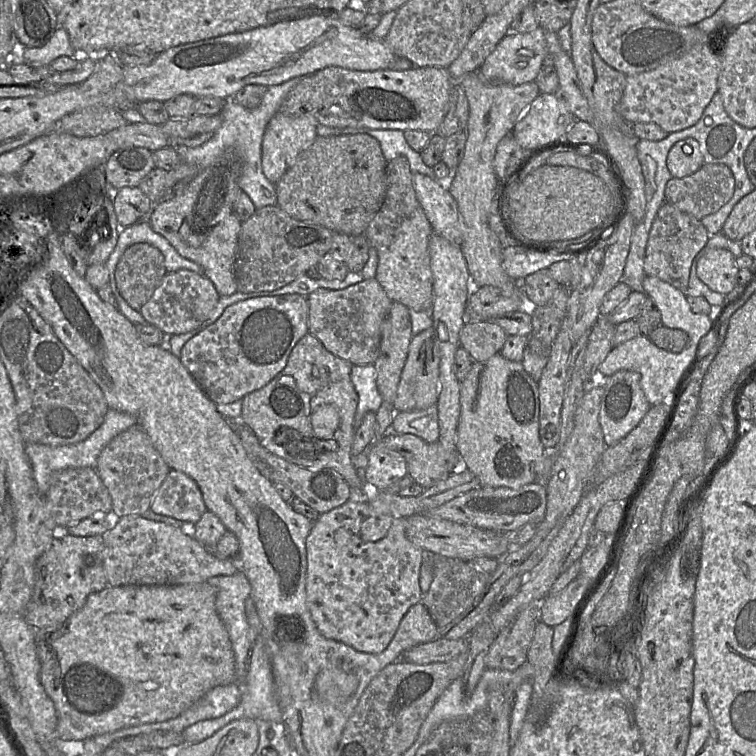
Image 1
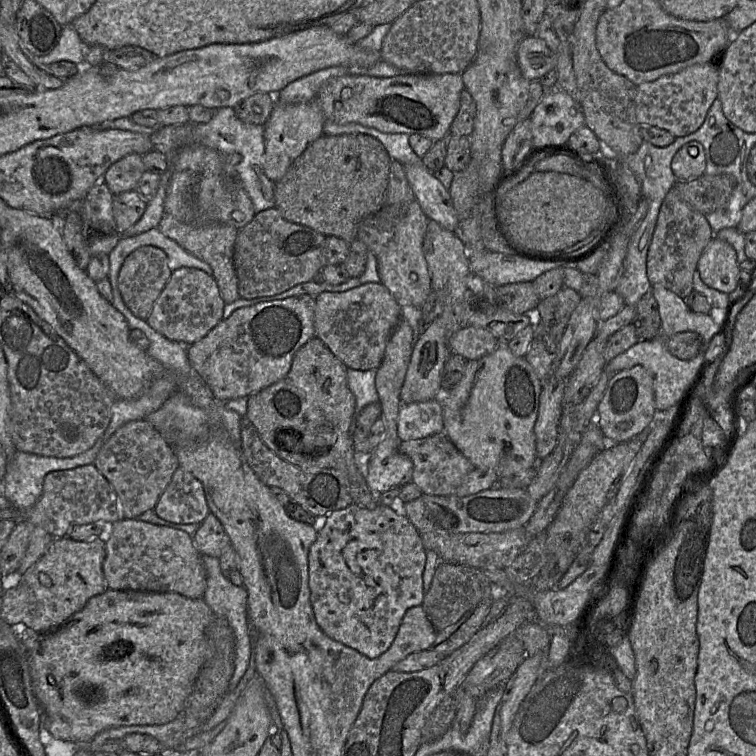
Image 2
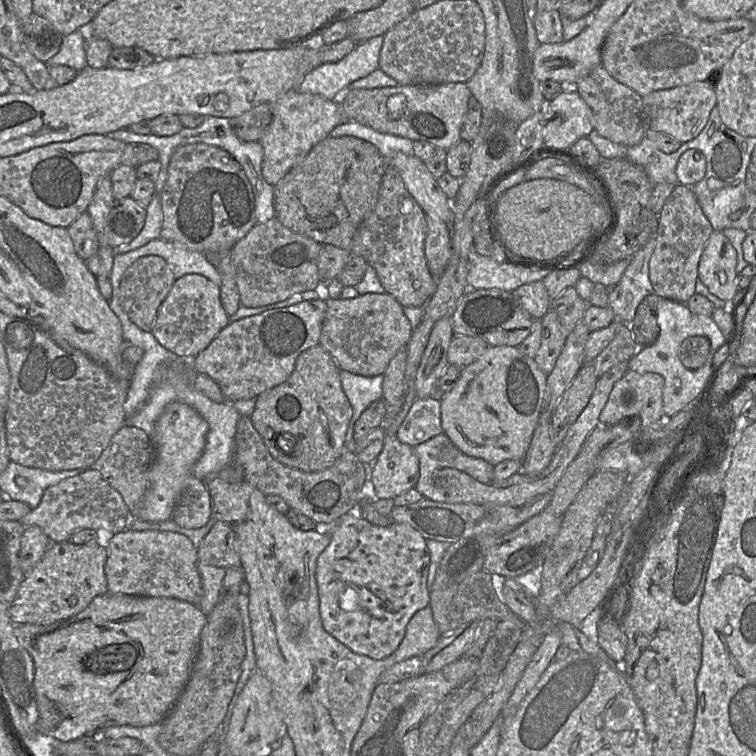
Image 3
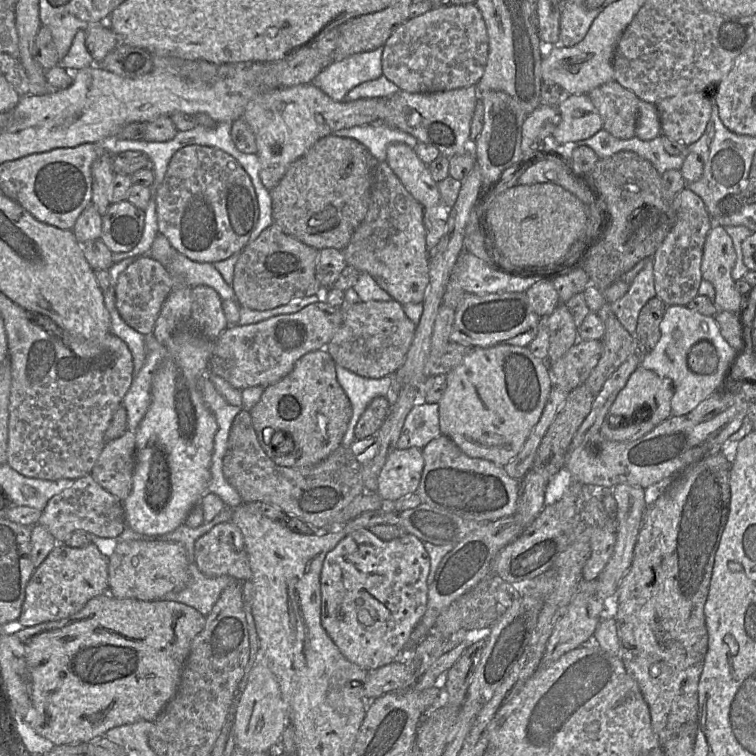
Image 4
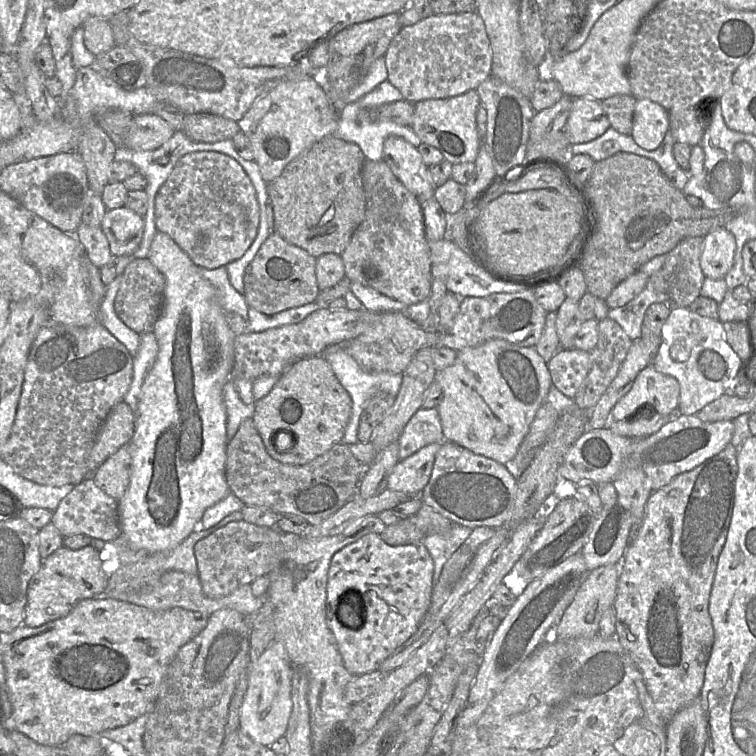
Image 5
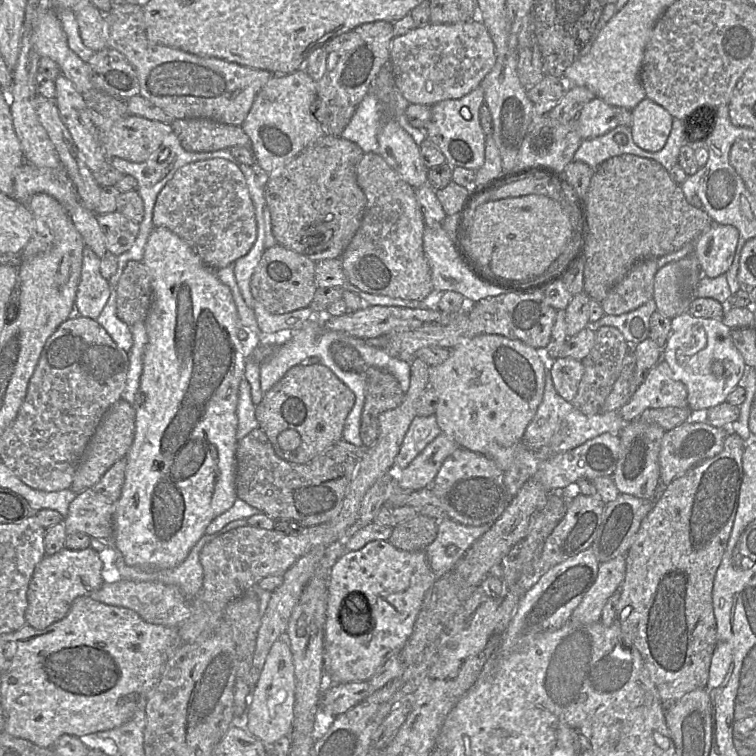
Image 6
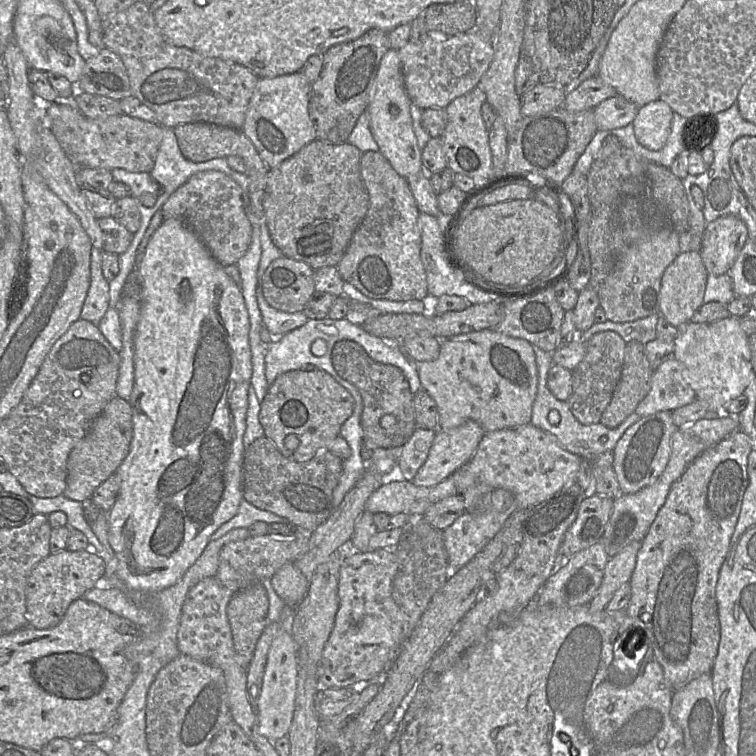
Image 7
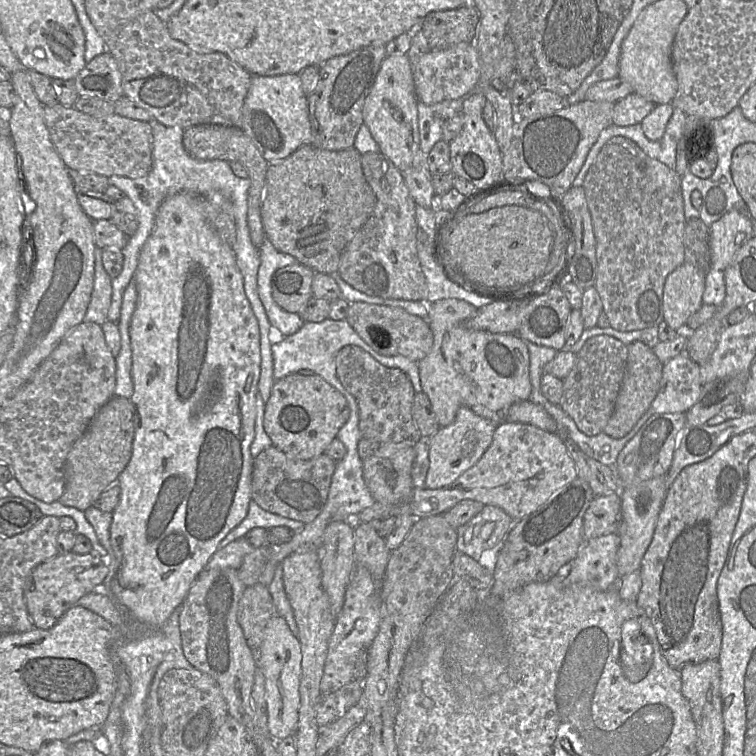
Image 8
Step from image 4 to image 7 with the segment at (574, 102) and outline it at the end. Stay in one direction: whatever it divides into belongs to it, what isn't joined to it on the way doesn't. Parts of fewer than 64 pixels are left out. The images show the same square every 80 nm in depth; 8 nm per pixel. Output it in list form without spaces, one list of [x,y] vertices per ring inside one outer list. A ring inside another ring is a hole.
[[[620,95],[605,99],[593,109],[598,131],[612,130],[632,124],[638,107]]]

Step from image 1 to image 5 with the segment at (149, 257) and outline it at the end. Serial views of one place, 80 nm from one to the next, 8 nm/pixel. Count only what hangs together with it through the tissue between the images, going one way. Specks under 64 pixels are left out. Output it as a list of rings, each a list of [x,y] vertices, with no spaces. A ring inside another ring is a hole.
[[[148,257],[130,262],[122,275],[119,290],[115,297],[114,309],[121,321],[142,335],[153,331],[164,301],[166,287],[165,276],[156,268]]]

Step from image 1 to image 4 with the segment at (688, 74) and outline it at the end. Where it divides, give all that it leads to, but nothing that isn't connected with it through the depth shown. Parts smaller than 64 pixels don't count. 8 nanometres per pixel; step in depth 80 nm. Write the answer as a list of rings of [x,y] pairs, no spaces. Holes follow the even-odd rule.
[[[702,90],[678,94],[653,103],[656,105],[661,124],[661,134],[690,145],[704,133],[714,105],[714,91],[707,90],[713,98]]]

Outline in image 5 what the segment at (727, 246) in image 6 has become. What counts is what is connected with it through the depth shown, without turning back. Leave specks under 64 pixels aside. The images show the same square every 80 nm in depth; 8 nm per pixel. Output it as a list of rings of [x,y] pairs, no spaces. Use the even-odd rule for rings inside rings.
[[[718,227],[708,232],[703,237],[700,256],[704,276],[714,280],[725,279],[734,263],[735,250],[735,236],[730,231]]]

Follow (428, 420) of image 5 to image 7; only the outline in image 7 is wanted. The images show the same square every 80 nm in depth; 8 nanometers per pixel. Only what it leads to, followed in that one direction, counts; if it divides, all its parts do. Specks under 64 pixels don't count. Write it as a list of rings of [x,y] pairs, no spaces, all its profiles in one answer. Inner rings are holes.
[[[416,427],[411,437],[402,446],[397,462],[397,475],[406,481],[412,479],[425,463],[437,430]]]

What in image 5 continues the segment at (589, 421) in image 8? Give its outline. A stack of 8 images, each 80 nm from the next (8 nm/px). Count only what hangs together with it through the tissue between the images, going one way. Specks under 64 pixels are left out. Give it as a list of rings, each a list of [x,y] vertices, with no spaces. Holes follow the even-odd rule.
[[[606,317],[598,323],[598,342],[590,351],[591,367],[578,389],[574,402],[583,410],[592,410],[603,393],[616,377],[623,361],[625,360],[633,341],[625,333],[622,327],[614,320]]]

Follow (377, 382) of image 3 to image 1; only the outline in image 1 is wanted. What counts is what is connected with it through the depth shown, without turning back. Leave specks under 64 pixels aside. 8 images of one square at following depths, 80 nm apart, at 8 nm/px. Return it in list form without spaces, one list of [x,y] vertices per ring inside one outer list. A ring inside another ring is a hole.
[[[374,364],[353,365],[351,381],[358,394],[358,406],[354,425],[357,430],[367,412],[377,412],[383,403],[383,398],[376,384],[376,369]]]

